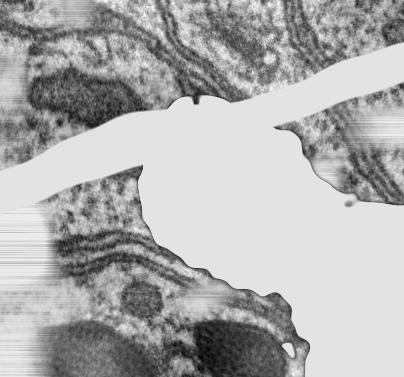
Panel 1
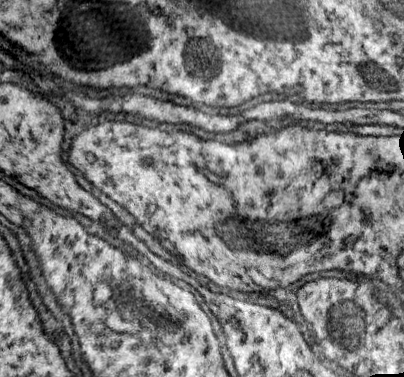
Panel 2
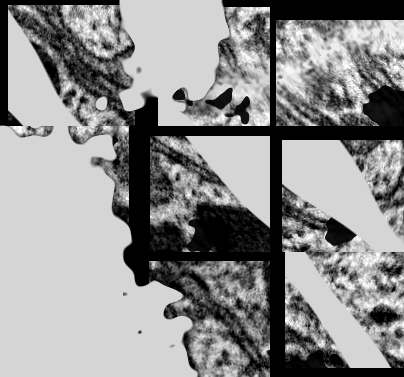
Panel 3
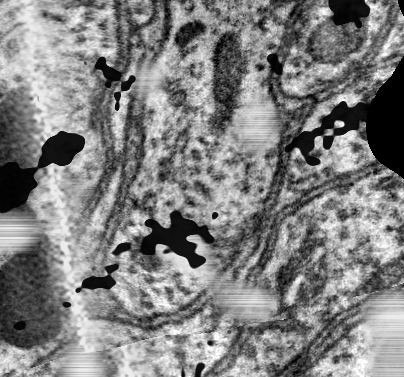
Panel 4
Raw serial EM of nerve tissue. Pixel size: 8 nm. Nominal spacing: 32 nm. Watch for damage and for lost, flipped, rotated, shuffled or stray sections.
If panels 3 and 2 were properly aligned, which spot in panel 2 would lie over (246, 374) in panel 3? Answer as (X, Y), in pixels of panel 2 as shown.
(21, 169)

